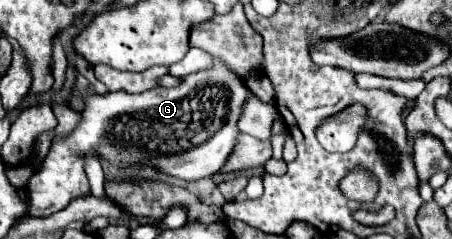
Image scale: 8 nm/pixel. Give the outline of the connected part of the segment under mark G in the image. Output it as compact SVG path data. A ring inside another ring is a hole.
M213 56L209 70L183 76L183 84L173 88L151 88L149 92L129 94L89 94L81 124L65 140L55 140L41 172L29 180L31 216L51 216L63 210L71 200L89 196L89 182L83 162L89 154L105 156L113 164L151 164L165 174L181 180L199 180L217 174L233 144L237 144L241 104L249 98L245 80ZM133 130L133 142L131 142Z

